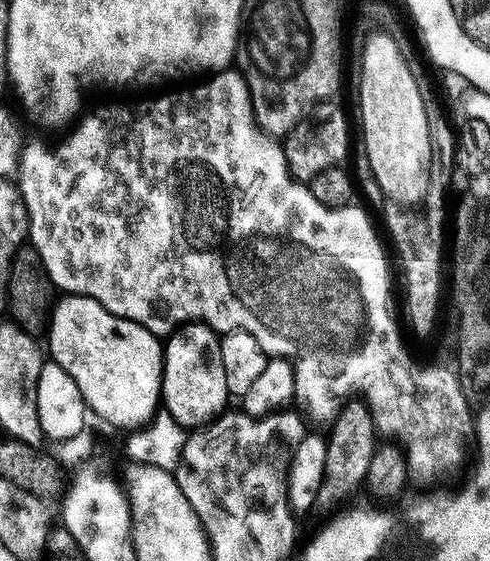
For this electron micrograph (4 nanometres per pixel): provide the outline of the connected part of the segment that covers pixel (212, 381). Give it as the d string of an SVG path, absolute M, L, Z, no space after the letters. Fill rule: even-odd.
M203 322L184 323L165 343L166 352L162 355L162 363L160 362L161 402L182 427L201 428L209 424L226 407L226 399L231 398L224 381L224 365L220 361L219 336Z

